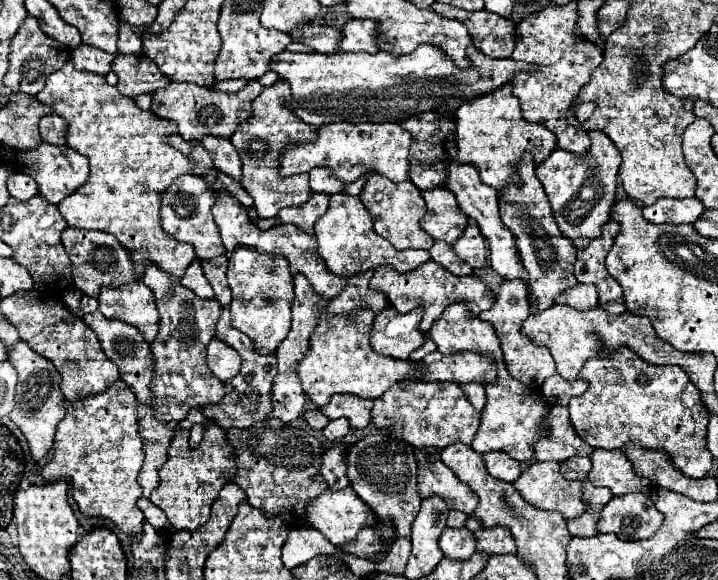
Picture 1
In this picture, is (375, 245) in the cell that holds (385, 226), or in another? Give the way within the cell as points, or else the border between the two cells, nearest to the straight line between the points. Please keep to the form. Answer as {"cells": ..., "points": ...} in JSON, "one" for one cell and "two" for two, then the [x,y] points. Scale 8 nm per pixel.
{"cells":"two","points":[[360,195],[364,206],[366,206],[367,211],[371,214],[376,234],[388,240],[396,250],[422,249],[429,251]]}

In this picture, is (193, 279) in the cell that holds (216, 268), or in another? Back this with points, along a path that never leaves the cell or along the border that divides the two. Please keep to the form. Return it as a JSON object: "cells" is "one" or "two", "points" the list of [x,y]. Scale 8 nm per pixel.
{"cells":"two","points":[[202,261],[203,271],[206,275],[206,278],[208,279],[208,282],[210,283],[210,286],[212,287],[212,290],[214,291],[214,297]]}

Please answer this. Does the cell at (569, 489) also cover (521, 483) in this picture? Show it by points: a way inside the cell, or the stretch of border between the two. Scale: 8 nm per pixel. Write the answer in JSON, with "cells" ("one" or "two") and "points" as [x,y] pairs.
{"cells":"one","points":[[545,487]]}

